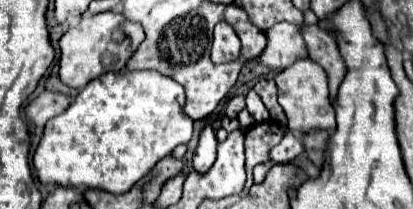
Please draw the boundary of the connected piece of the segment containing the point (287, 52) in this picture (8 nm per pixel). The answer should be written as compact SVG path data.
M279 22L271 26L269 30L265 30L265 38L267 38L267 46L263 48L263 52L257 58L247 60L247 62L265 66L271 70L283 70L297 58L307 56L305 42L295 24Z

